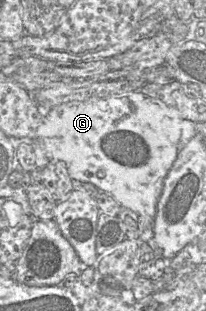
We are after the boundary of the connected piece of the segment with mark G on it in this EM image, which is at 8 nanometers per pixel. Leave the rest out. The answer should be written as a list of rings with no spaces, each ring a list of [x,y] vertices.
[[[130,91],[113,94],[108,97],[91,98],[86,101],[71,101],[52,107],[37,128],[35,141],[42,146],[49,160],[59,160],[66,164],[68,174],[74,182],[89,182],[99,189],[100,192],[110,194],[122,208],[130,209],[138,214],[148,215],[154,219],[157,210],[157,201],[163,187],[163,181],[181,148],[183,120],[176,108],[159,99],[147,96],[141,91]]]

